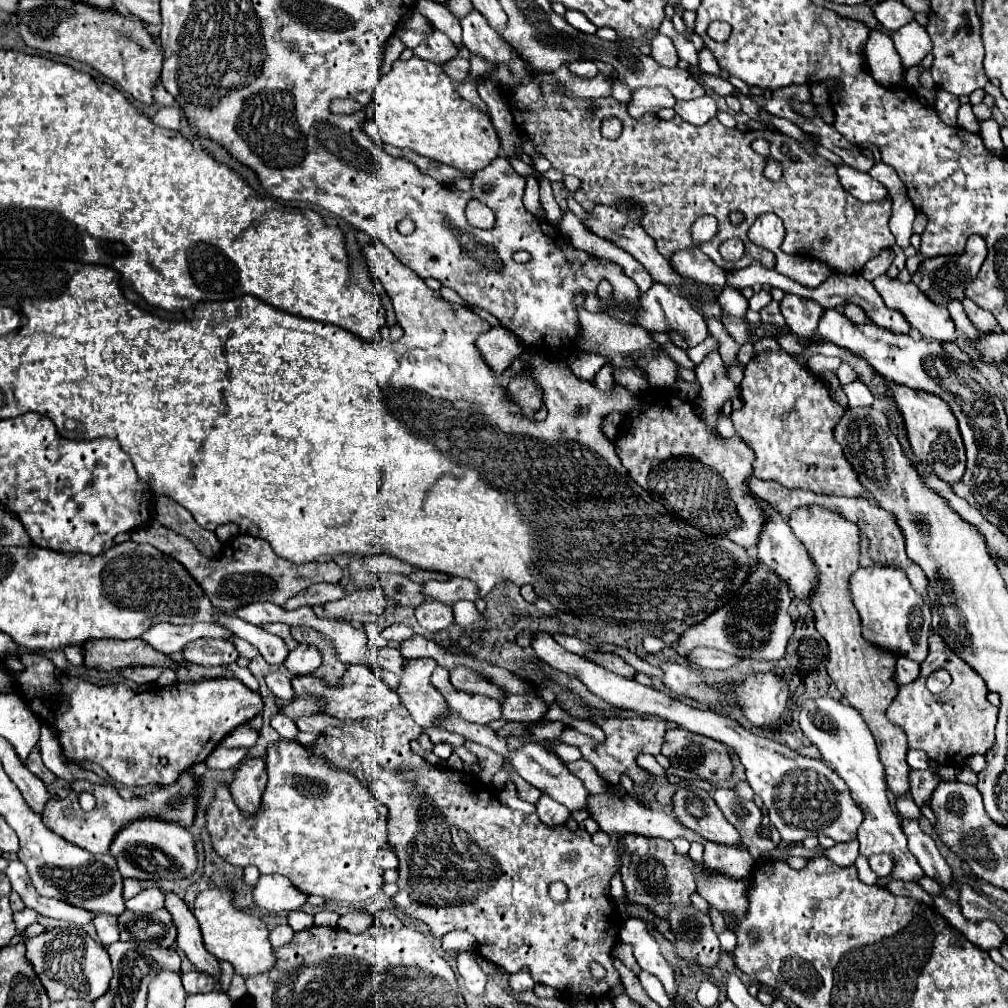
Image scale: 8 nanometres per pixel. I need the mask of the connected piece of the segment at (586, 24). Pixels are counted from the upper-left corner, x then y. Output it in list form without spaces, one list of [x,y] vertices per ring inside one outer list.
[[[569,10],[569,12],[565,14],[565,18],[567,18],[567,22],[569,22],[573,28],[577,28],[577,30],[581,30],[581,32],[587,32],[587,34],[595,34],[595,32],[597,32],[597,26],[595,26],[583,12]]]

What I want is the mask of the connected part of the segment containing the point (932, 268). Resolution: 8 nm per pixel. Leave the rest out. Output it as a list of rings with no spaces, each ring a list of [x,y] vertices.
[[[978,235],[968,238],[963,254],[959,256],[935,256],[925,258],[917,272],[911,274],[911,282],[937,306],[947,306],[951,300],[963,300],[965,298],[965,284],[971,284],[975,276],[981,270],[981,264],[985,260],[985,242]]]

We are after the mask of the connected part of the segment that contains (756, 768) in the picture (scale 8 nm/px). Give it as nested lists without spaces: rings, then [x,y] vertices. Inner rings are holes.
[[[537,632],[531,646],[535,648],[537,656],[543,662],[547,662],[551,668],[555,668],[571,678],[581,680],[589,692],[603,698],[607,704],[621,708],[621,710],[633,710],[639,714],[659,716],[667,722],[675,722],[677,726],[681,726],[693,734],[701,734],[701,736],[719,740],[721,744],[735,750],[741,764],[745,766],[749,786],[755,790],[755,794],[761,796],[763,804],[769,810],[771,824],[779,830],[783,842],[805,840],[807,836],[819,836],[819,834],[825,834],[825,836],[833,838],[835,842],[847,842],[847,840],[855,838],[855,832],[857,832],[859,824],[863,822],[863,812],[851,798],[851,792],[845,786],[845,782],[823,760],[801,756],[795,750],[791,750],[789,746],[773,742],[763,736],[757,736],[757,734],[745,730],[739,722],[723,718],[721,714],[717,714],[713,710],[691,708],[685,702],[673,698],[671,694],[663,692],[663,690],[643,686],[635,678],[619,676],[603,666],[599,668],[599,664],[593,664],[591,660],[567,652],[553,640],[553,636],[549,636],[545,632]]]

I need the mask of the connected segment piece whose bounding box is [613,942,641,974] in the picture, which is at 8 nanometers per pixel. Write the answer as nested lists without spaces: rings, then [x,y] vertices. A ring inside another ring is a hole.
[[[619,942],[619,944],[613,948],[613,956],[619,958],[619,960],[623,960],[623,964],[625,964],[627,968],[631,968],[635,974],[641,972],[641,966],[637,964],[637,960],[635,960],[635,956],[633,956],[633,946],[631,946],[631,944]]]

